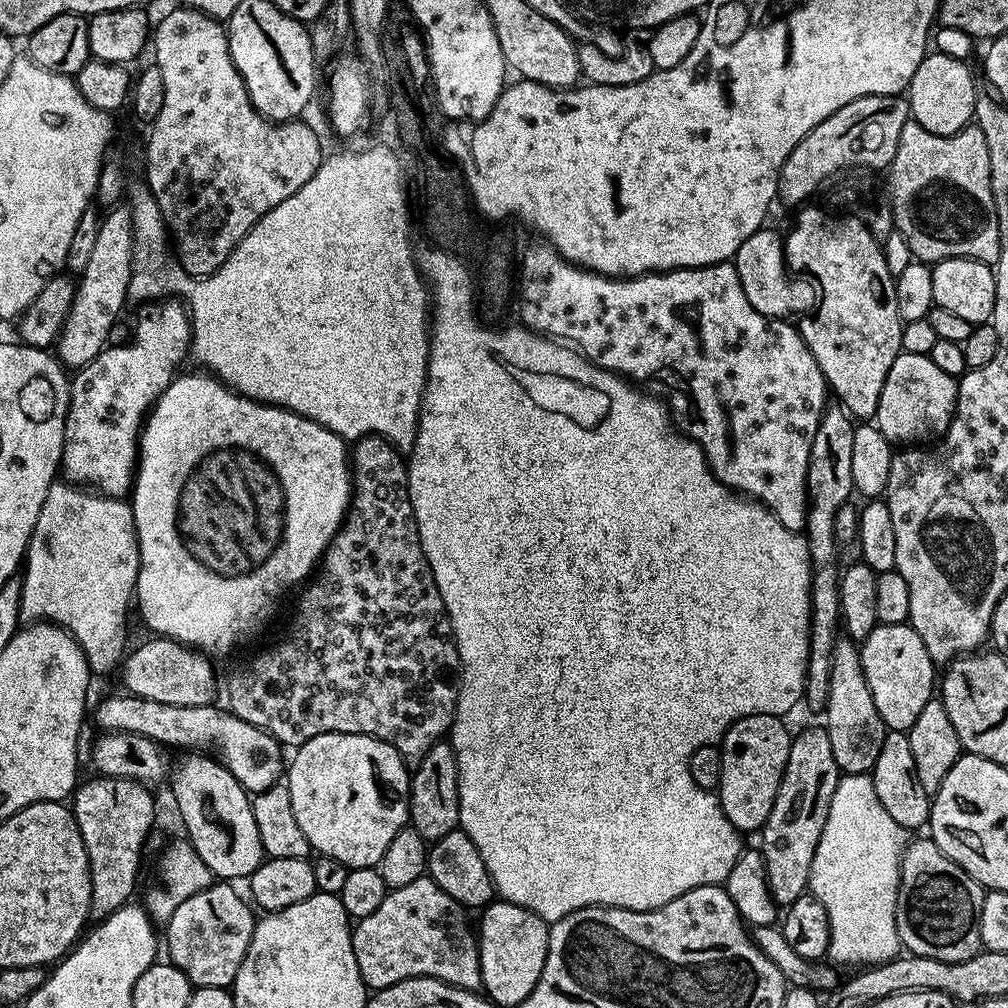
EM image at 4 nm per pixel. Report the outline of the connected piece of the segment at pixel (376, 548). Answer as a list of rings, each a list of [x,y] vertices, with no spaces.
[[[361,436],[359,440],[355,441],[350,452],[352,503],[348,515],[344,517],[343,525],[336,533],[336,537],[329,542],[318,565],[318,571],[303,585],[302,591],[304,593],[301,594],[300,601],[296,604],[296,613],[290,620],[285,636],[270,648],[256,655],[250,665],[244,670],[234,673],[229,680],[229,705],[227,704],[227,707],[232,715],[242,718],[244,722],[249,722],[251,725],[258,726],[259,729],[266,730],[284,746],[305,744],[306,741],[317,737],[318,734],[345,732],[359,736],[373,736],[376,740],[386,742],[390,746],[394,746],[394,750],[398,750],[398,754],[404,757],[405,761],[413,762],[412,760],[421,759],[420,765],[414,768],[410,776],[408,814],[411,827],[416,828],[424,840],[431,842],[460,828],[456,755],[447,743],[436,744],[443,736],[445,739],[451,733],[452,723],[456,717],[456,697],[460,695],[460,655],[456,649],[456,642],[452,639],[452,623],[448,617],[446,606],[442,602],[442,594],[434,582],[434,574],[431,566],[428,565],[424,548],[420,545],[420,532],[416,529],[416,519],[408,493],[408,464],[405,457],[403,460],[400,456],[403,456],[401,449],[396,448],[381,436]]]

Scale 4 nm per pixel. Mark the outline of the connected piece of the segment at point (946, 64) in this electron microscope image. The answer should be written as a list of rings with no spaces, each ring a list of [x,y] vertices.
[[[932,50],[921,62],[920,68],[914,70],[914,78],[910,85],[910,116],[916,123],[922,125],[927,132],[951,134],[960,131],[961,127],[969,123],[974,114],[974,102],[978,95],[976,80],[972,77],[969,65],[958,58],[946,58],[946,54]]]

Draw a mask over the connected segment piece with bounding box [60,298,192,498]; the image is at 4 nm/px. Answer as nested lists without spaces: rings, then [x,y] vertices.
[[[160,298],[145,303],[141,308],[144,309],[136,320],[136,333],[129,344],[113,343],[105,347],[103,352],[71,377],[72,393],[64,419],[64,453],[60,455],[63,479],[77,486],[91,486],[103,495],[117,498],[127,497],[131,493],[138,463],[140,430],[156,399],[164,393],[166,386],[172,384],[178,372],[176,366],[183,356],[189,355],[192,342],[190,312],[179,299]]]

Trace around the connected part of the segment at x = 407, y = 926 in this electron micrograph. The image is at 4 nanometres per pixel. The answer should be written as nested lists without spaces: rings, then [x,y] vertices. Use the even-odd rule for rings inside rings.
[[[427,875],[419,876],[410,882],[410,886],[391,889],[382,906],[378,906],[374,914],[358,921],[352,929],[354,958],[365,985],[369,989],[379,990],[415,976],[429,976],[452,984],[455,988],[479,989],[480,946],[473,925],[472,928],[468,925],[467,915],[469,913],[464,905],[454,902],[454,898],[450,898],[450,894],[446,894],[446,890],[438,887]]]

